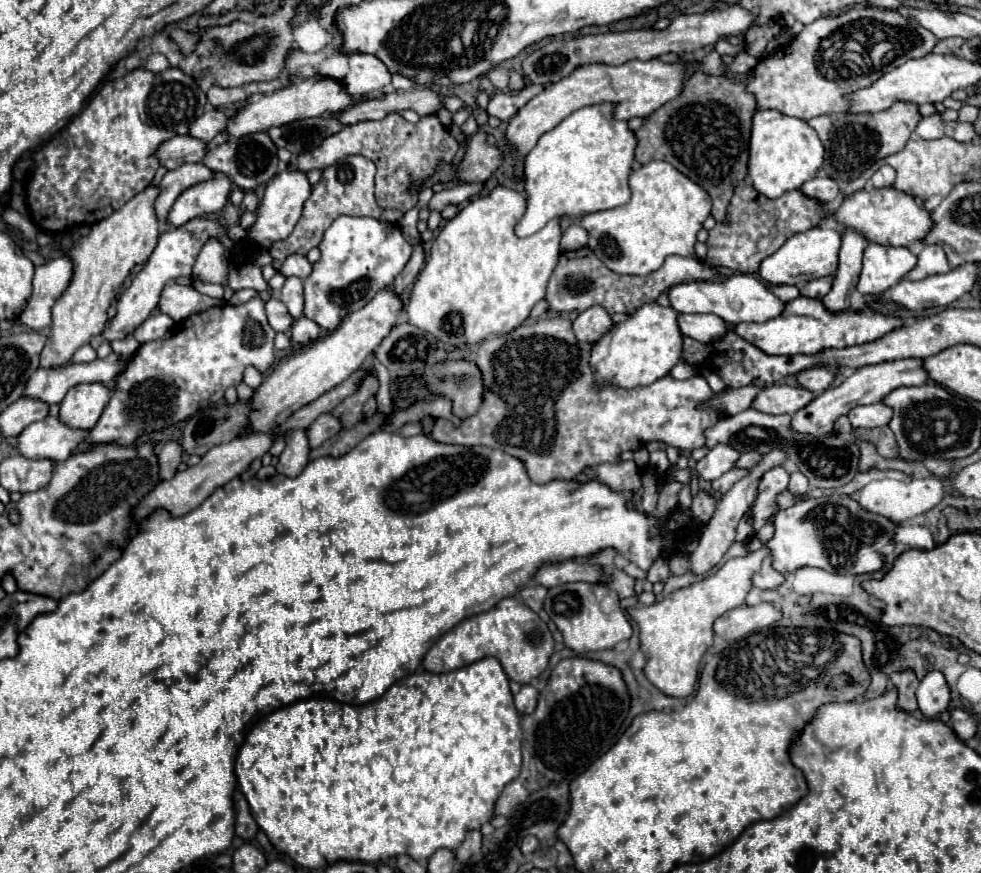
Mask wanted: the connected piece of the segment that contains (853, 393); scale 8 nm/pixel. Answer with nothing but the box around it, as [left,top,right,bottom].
[791,360,927,436]

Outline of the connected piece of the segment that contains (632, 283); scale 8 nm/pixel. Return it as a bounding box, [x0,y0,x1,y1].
[545,248,723,314]

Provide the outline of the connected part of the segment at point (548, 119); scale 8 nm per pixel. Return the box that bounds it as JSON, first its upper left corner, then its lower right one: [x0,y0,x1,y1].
[507,58,683,158]

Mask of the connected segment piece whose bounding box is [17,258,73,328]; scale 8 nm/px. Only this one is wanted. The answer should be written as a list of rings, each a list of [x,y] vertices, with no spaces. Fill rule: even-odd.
[[[55,258],[43,266],[35,266],[33,296],[19,314],[17,324],[27,328],[49,328],[51,308],[69,286],[73,266],[69,258]]]

